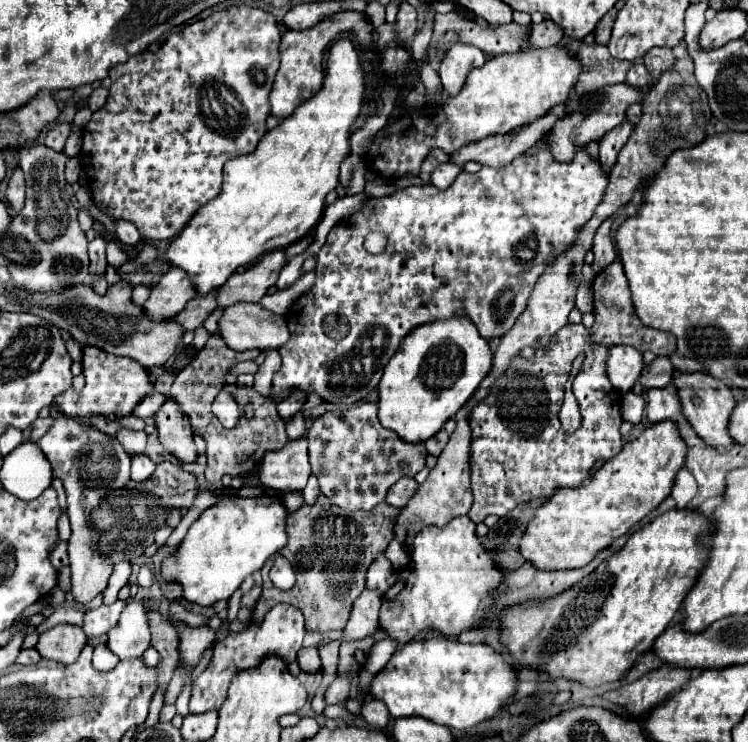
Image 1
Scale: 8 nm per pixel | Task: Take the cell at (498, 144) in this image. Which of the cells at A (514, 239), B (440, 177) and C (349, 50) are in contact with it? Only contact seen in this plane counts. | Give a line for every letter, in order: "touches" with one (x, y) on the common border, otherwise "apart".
A: touches (502, 166)
B: touches (456, 164)
C: apart

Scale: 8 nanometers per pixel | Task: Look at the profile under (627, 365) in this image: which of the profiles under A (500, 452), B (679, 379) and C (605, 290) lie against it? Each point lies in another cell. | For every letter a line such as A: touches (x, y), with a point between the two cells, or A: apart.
A: touches (607, 375)
B: apart
C: touches (628, 345)

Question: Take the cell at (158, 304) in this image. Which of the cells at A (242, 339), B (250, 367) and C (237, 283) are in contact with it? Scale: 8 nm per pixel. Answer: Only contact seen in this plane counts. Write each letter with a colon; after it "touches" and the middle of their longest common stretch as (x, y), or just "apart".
A: apart
B: apart
C: apart

